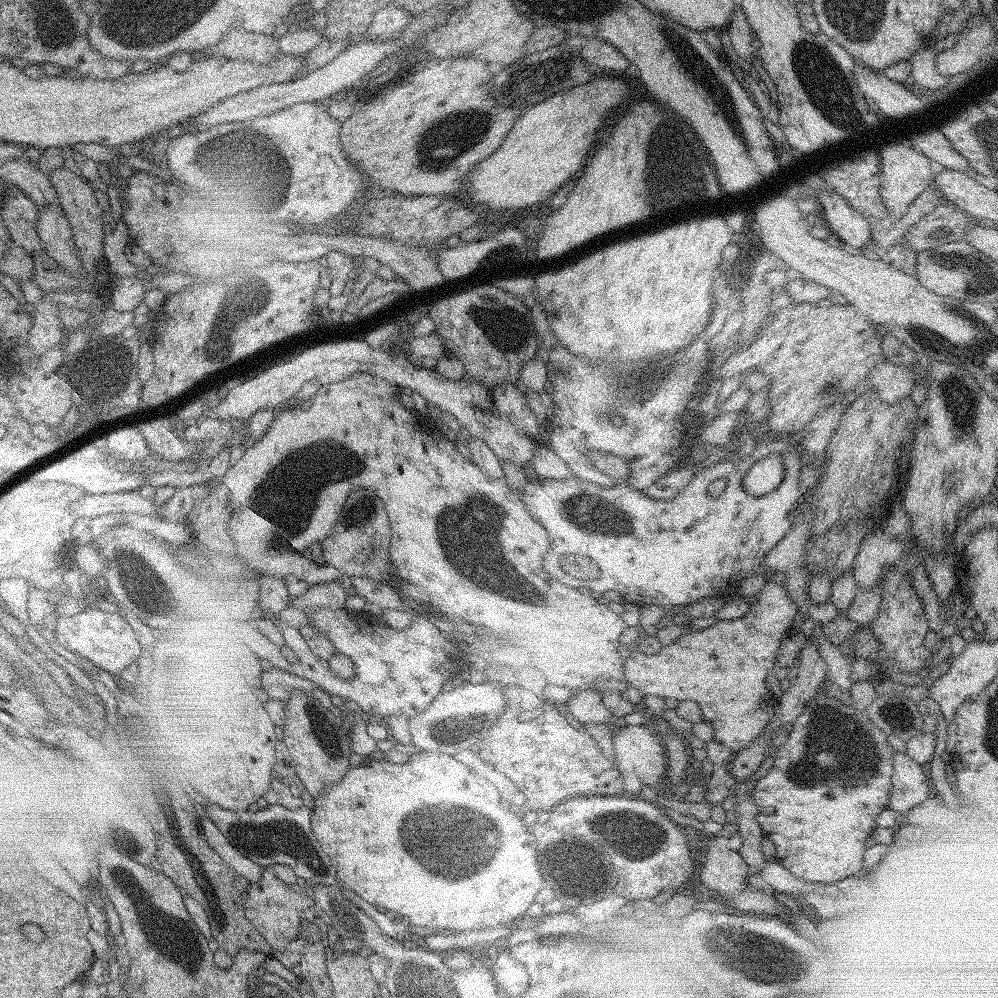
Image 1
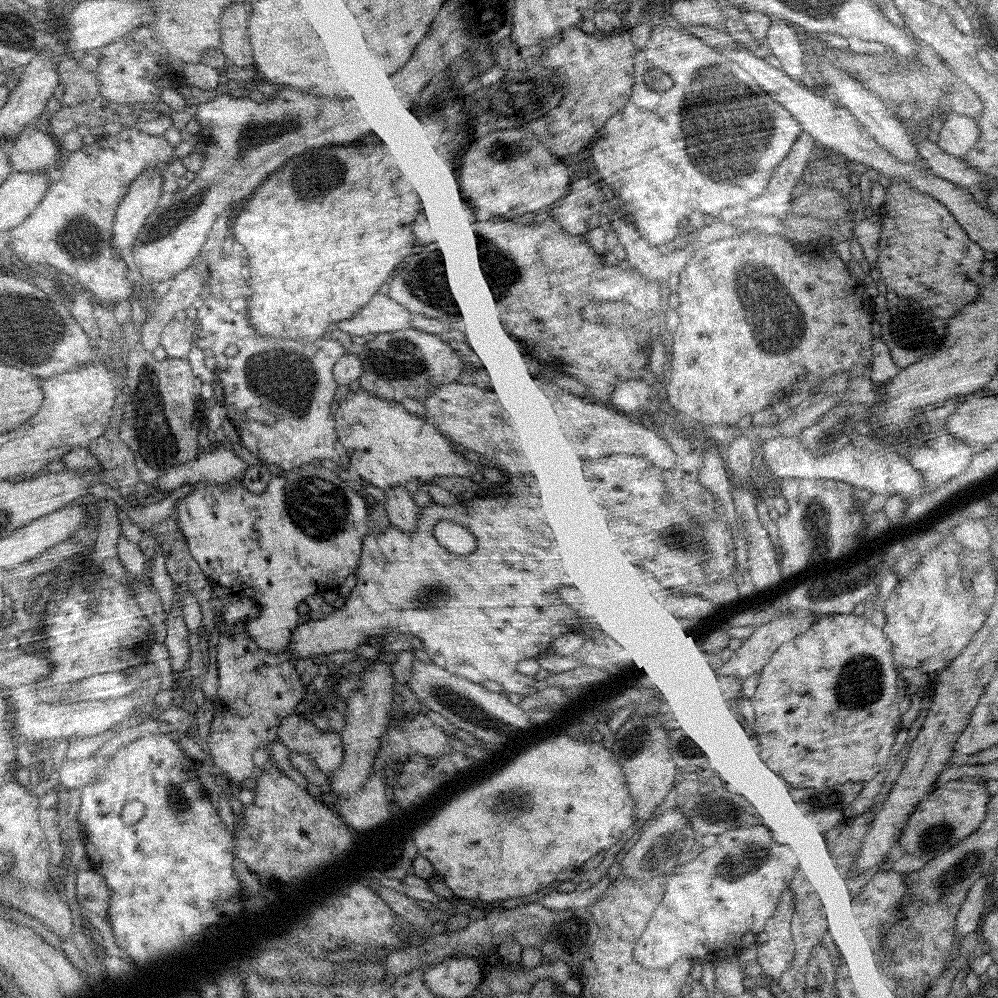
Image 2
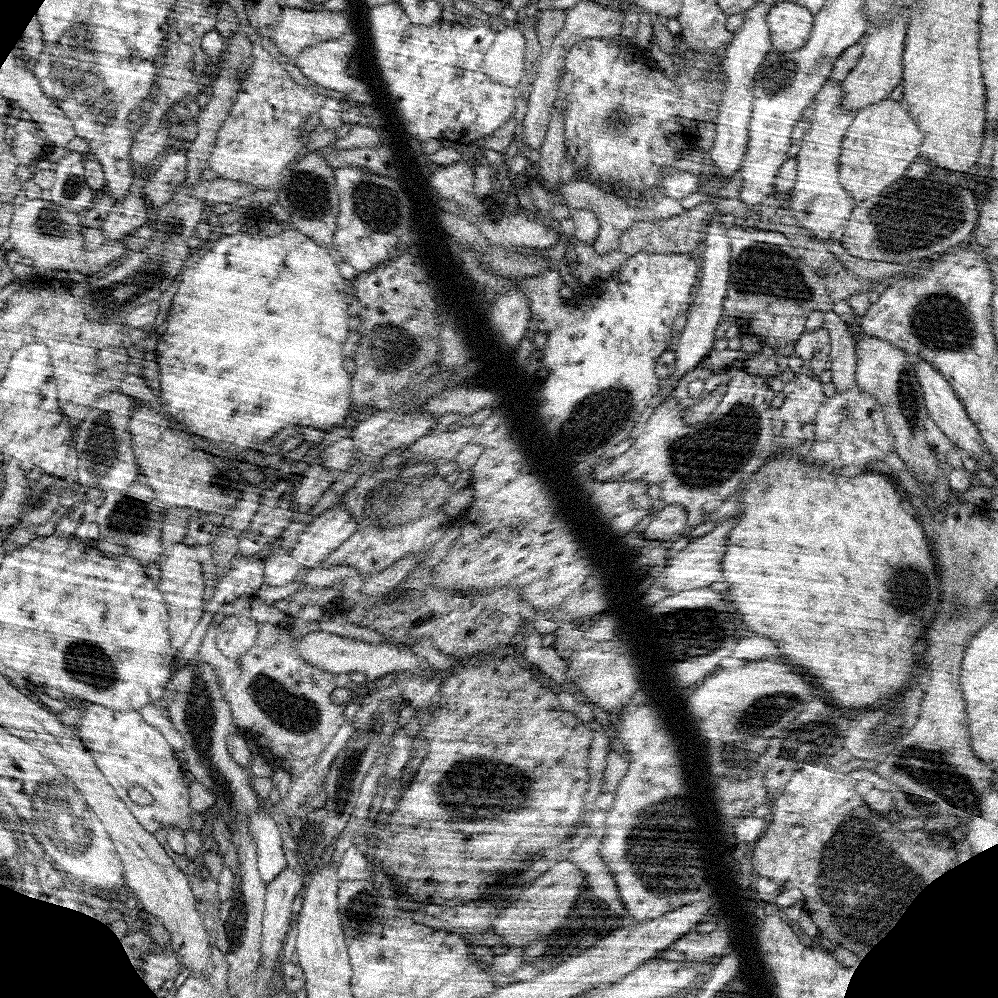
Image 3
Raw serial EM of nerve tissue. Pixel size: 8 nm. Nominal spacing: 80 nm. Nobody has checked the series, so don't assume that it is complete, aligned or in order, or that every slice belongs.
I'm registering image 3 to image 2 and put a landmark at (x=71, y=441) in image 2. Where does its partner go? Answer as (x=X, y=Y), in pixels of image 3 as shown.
(x=798, y=184)

